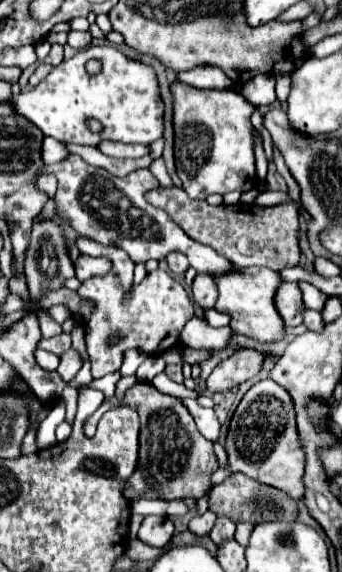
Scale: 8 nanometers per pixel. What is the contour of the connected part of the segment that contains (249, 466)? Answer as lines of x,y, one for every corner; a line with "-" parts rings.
270,379
252,385
236,407
226,433
228,467
220,467
212,475
212,483
222,483
234,473
244,473
254,481
272,485
286,491
292,499
304,495
304,451
300,451
300,439
296,433
294,405
290,395

